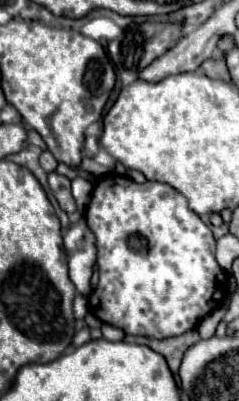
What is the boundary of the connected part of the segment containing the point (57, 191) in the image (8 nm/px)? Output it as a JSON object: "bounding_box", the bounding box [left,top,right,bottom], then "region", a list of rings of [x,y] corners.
{"bounding_box":[49,176,77,216],"region":[[[49,176],[49,188],[53,196],[57,198],[61,210],[65,210],[69,216],[77,212],[77,204],[71,196],[71,180],[65,176]]]}

